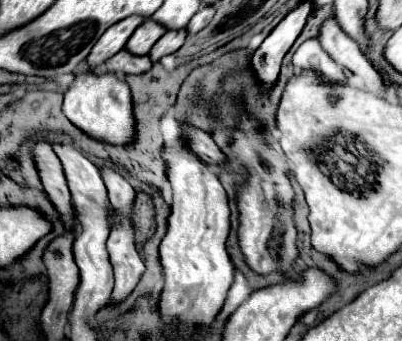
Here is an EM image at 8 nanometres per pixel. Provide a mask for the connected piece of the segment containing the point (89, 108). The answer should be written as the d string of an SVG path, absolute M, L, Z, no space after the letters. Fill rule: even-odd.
M85 69L81 73L75 73L75 79L65 93L63 101L63 113L67 119L83 129L87 135L111 143L111 145L123 145L131 143L135 135L135 117L133 117L133 101L129 85L119 79L115 73L99 73L93 69Z

